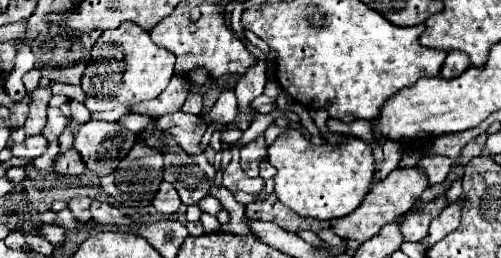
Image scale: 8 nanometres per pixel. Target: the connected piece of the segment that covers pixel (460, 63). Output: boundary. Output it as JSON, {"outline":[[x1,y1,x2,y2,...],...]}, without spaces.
{"outline":[[459,50,449,52,449,54,447,54,447,60,445,60,445,64,443,64,441,76,443,76,443,78,457,78,457,76,461,76,469,66,471,66,471,62,469,62,467,54,463,54,463,52,459,52]]}

